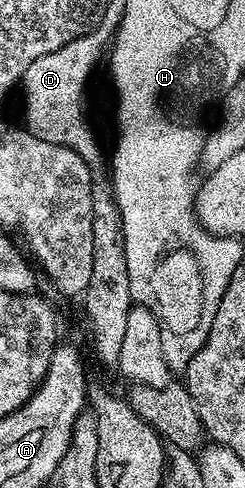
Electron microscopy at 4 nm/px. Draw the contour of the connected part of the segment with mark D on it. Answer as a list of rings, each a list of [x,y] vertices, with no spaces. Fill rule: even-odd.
[[[98,19],[92,30],[63,45],[58,52],[43,54],[27,67],[19,83],[19,92],[25,95],[24,127],[34,132],[43,142],[62,144],[75,150],[81,146],[93,148],[94,135],[90,130],[90,117],[86,115],[85,83],[93,67],[110,51],[114,33],[107,30],[106,22]]]

